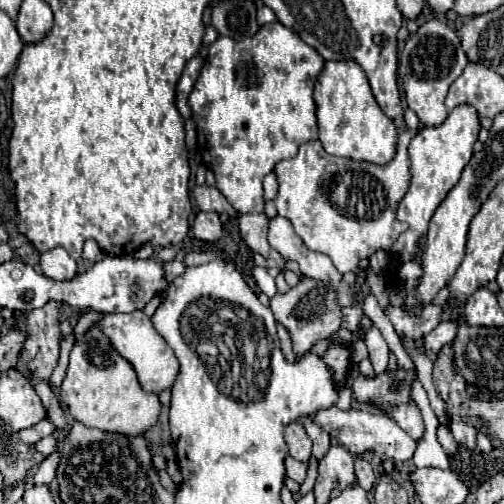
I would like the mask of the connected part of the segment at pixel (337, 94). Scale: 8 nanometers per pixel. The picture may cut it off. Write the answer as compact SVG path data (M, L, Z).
M325 61L325 69L319 75L315 87L319 141L325 151L355 161L367 161L375 165L389 163L397 153L399 129L377 105L369 81L363 69L353 61Z

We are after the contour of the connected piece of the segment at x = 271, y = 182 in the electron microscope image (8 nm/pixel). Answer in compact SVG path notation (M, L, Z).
M269 173L265 179L263 179L263 197L265 197L265 201L271 201L271 199L275 199L275 195L277 195L277 179L275 179L275 175L273 173Z

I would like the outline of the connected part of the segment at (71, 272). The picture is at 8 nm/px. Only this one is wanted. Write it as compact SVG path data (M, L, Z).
M61 247L39 255L39 269L45 273L45 277L53 277L55 281L71 281L77 277L77 263Z

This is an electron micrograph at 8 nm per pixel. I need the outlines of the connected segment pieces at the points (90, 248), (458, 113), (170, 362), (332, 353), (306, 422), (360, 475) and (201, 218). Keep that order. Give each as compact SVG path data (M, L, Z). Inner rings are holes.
M87 241L85 245L83 245L83 253L81 253L81 257L85 259L85 261L91 261L91 263L97 263L97 261L101 261L103 257L105 257L105 253L99 249L99 245L95 243L95 241Z
M457 105L449 117L439 127L423 127L409 143L409 161L411 161L411 185L405 197L399 203L397 219L409 225L409 231L405 231L389 249L391 255L391 269L397 275L399 267L405 261L415 259L419 251L419 241L425 237L429 229L429 221L439 207L439 203L445 199L445 195L457 185L461 179L463 167L469 163L473 155L473 145L479 135L479 117L477 111L471 105Z
M133 311L127 315L105 313L91 327L101 329L101 333L109 337L109 343L113 345L113 349L133 365L141 389L151 391L151 393L161 393L163 389L173 387L173 381L179 373L179 361L173 349L169 349L169 345L165 343L165 339L153 329L151 319L143 311Z
M347 345L329 347L329 351L323 355L323 361L331 367L333 379L337 383L337 389L341 389L345 385L345 379L347 379L347 373L349 373L349 365L351 365L349 347Z
M303 417L299 423L305 427L309 439L313 441L313 455L315 455L317 459L321 459L321 457L327 453L329 443L331 443L329 433L325 433L325 431L323 431L311 417Z
M365 459L355 461L355 477L357 477L357 485L361 485L365 491L369 491L373 487L373 483L375 483L373 469Z
M197 213L195 221L193 221L193 235L201 241L209 241L215 243L223 233L223 225L219 221L217 213Z

